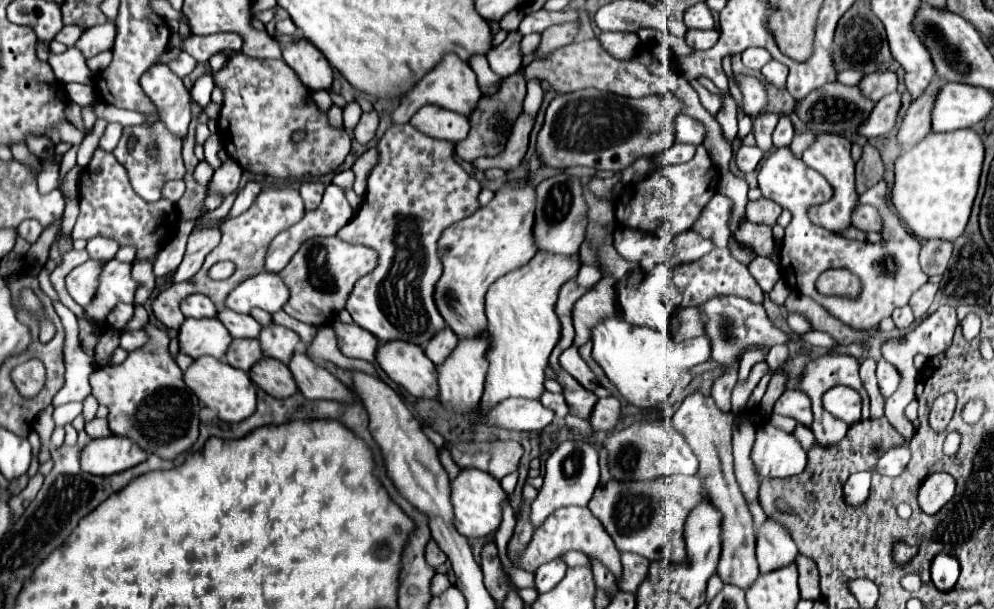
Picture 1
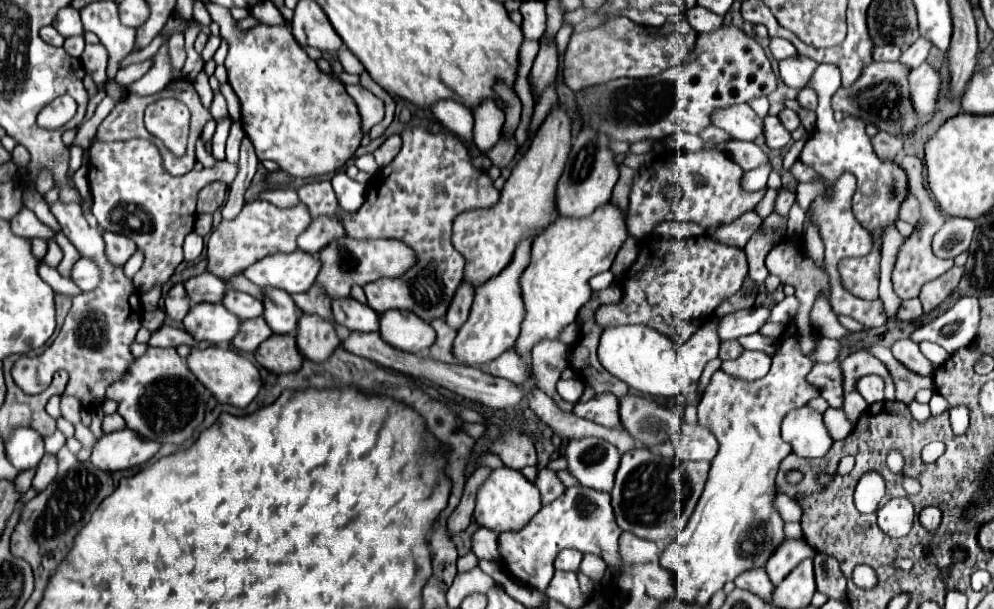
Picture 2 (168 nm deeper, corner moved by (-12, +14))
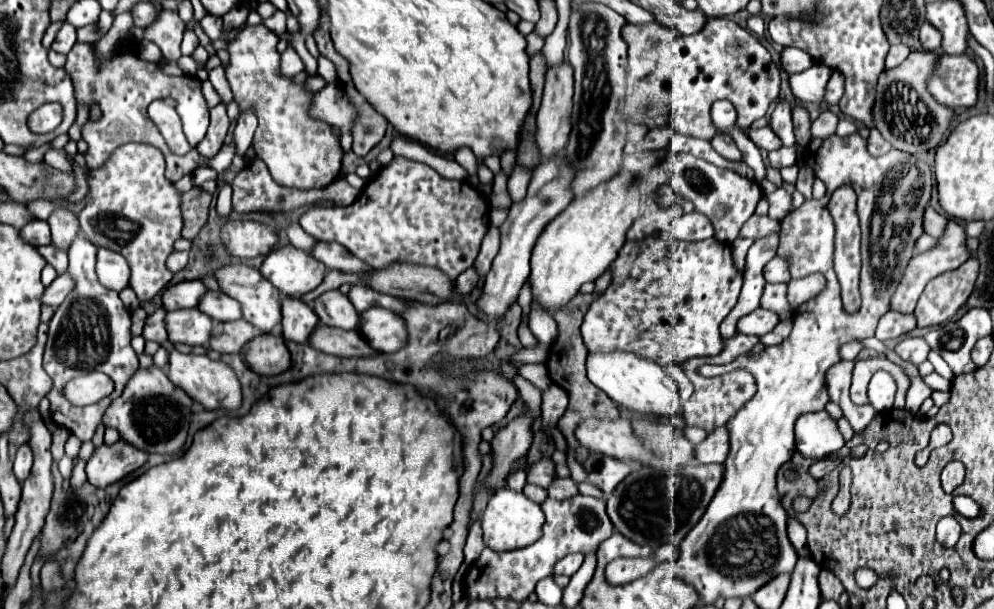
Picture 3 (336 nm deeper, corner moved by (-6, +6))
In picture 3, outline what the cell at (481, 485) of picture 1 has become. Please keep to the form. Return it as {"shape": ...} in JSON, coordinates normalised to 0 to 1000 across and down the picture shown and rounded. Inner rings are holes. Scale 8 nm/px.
{"shape":[[[513,801],[501,805],[493,818],[493,824],[483,851],[485,851],[485,870],[487,870],[487,893],[499,906],[529,900],[545,880],[545,864],[547,864],[545,834],[539,824],[531,821],[525,808],[517,808]]]}

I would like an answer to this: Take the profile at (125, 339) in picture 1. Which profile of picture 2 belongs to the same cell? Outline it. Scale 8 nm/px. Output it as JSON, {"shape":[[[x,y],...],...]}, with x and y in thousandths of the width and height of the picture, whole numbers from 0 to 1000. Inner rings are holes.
{"shape":[[[161,535],[157,545],[153,545],[149,565],[151,568],[161,568],[161,571],[169,571],[169,568],[181,568],[181,565],[191,565],[191,568],[199,568],[199,562],[187,545],[187,542],[181,542],[181,539],[175,539],[175,535]]]}

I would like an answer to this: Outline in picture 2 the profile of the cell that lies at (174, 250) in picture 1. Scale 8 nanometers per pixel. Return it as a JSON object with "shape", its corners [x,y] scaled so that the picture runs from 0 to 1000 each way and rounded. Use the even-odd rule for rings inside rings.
{"shape":[[[193,381],[187,388],[185,394],[185,427],[195,427],[197,420],[201,420],[205,401],[203,401],[203,388]]]}

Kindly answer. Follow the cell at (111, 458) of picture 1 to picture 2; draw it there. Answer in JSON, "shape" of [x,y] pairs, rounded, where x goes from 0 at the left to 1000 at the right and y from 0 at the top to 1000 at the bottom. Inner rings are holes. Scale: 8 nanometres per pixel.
{"shape":[[[125,703],[99,719],[91,755],[101,772],[127,772],[151,755],[159,736],[161,729],[149,719],[141,719],[141,713],[135,706]]]}

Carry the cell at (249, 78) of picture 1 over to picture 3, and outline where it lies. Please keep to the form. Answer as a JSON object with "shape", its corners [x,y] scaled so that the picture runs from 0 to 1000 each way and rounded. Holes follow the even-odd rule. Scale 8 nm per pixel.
{"shape":[[[266,39],[247,43],[229,72],[231,108],[227,128],[241,177],[258,181],[260,210],[256,220],[256,246],[268,266],[276,299],[298,312],[328,309],[344,276],[346,246],[334,220],[332,204],[310,190],[314,154],[310,154],[304,138],[296,138],[292,128],[282,125],[282,89],[278,72],[280,59]]]}

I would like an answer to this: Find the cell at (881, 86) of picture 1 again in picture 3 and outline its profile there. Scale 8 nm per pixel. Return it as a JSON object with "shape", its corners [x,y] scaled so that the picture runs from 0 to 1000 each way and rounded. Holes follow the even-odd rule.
{"shape":[[[930,36],[926,46],[926,69],[932,82],[946,82],[948,56],[940,43],[936,43],[936,36]]]}

